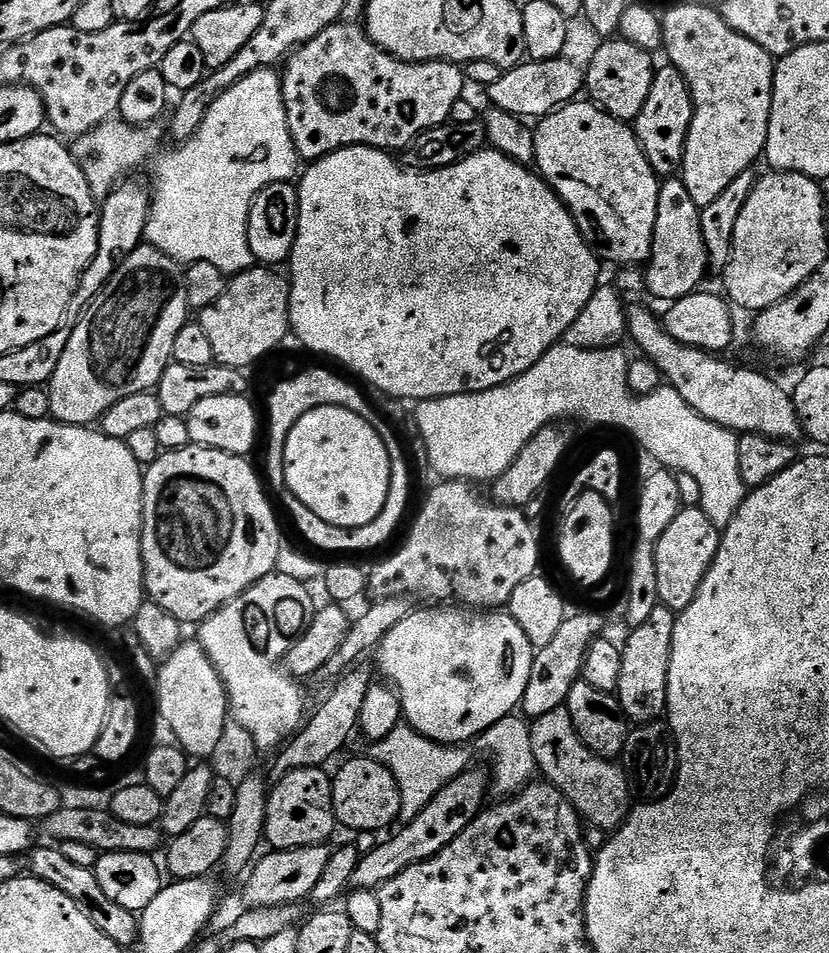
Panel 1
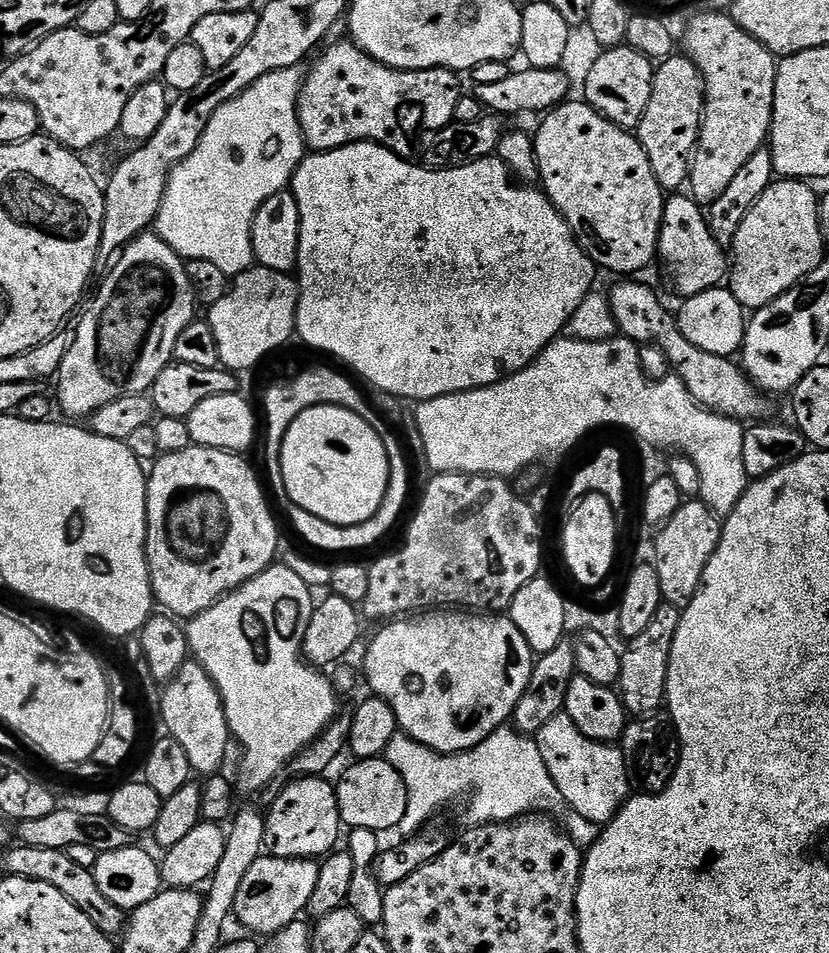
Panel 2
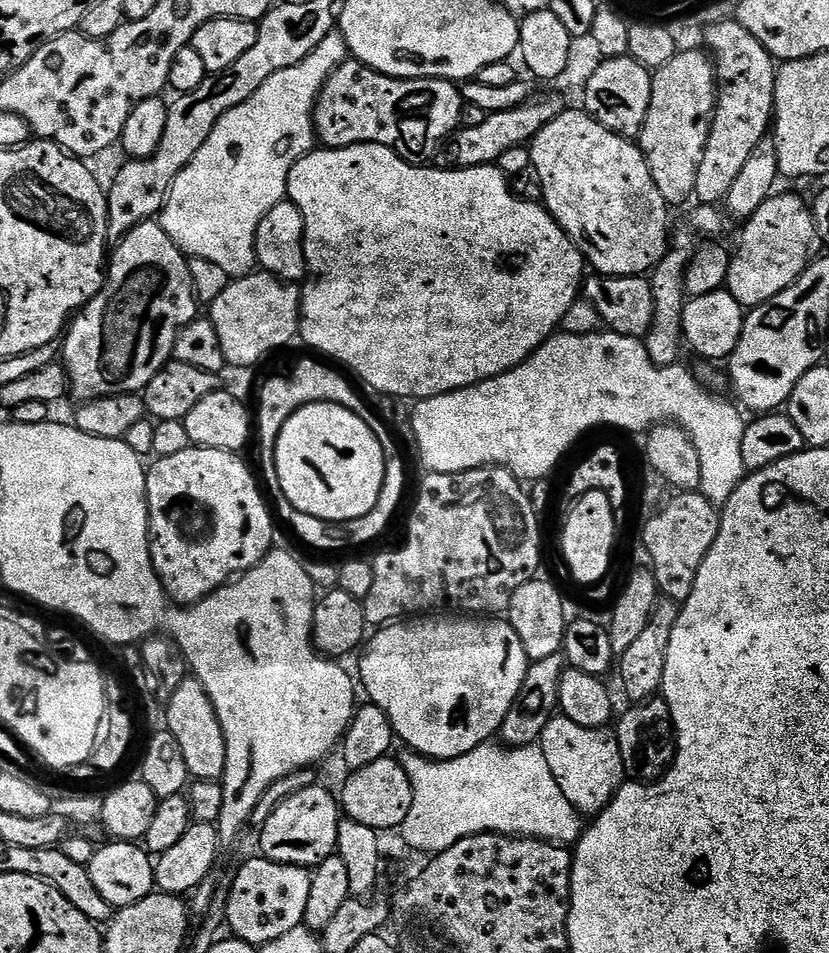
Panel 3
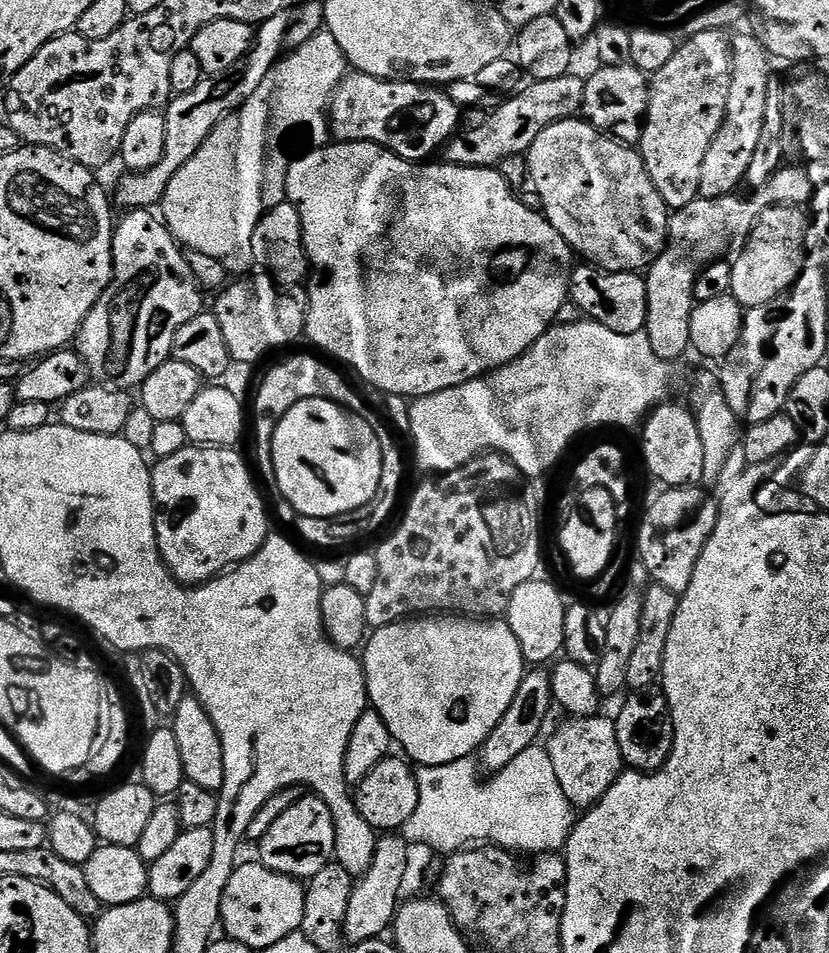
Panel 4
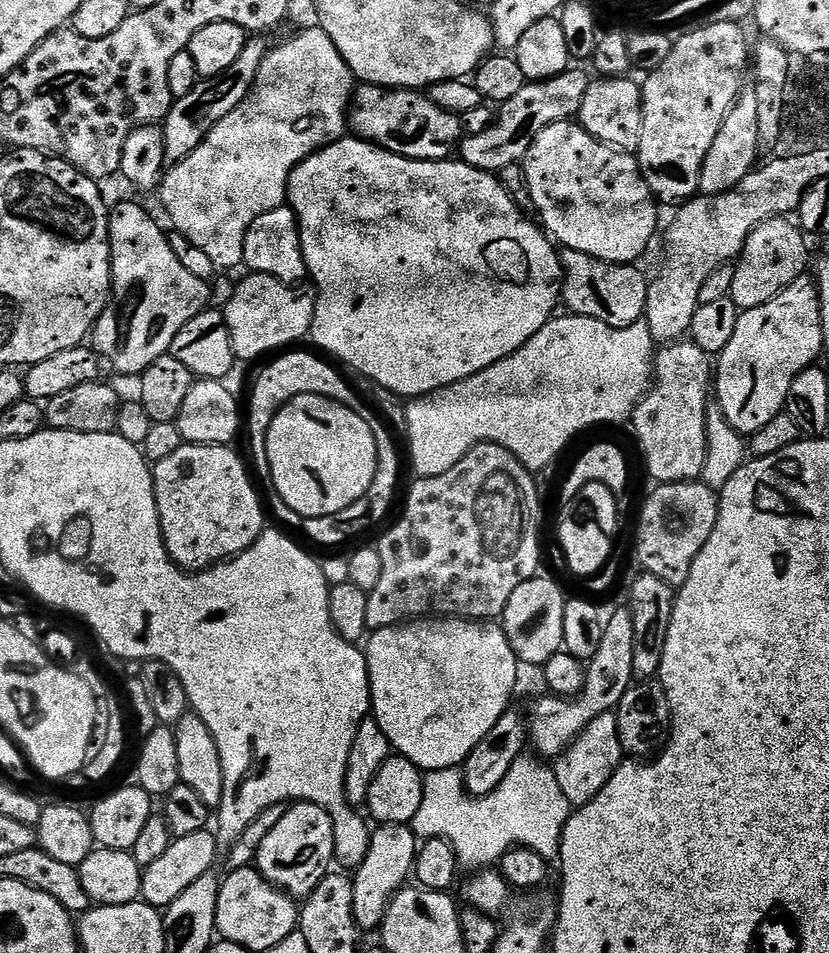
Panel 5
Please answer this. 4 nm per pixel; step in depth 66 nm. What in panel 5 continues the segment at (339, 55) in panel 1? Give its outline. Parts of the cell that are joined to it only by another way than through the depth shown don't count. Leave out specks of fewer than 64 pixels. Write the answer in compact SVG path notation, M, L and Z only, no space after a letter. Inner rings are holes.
M374 84L355 89L348 126L353 137L411 160L447 160L462 139L461 117L442 110L423 91L378 88Z

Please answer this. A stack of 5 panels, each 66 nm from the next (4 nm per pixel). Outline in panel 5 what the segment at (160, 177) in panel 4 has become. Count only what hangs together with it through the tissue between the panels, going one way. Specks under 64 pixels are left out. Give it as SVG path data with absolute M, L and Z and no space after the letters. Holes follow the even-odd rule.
M249 39L242 54L238 54L238 62L234 62L234 66L230 66L230 70L226 70L220 76L201 79L194 86L194 90L190 90L190 94L186 94L186 98L173 103L167 118L162 121L164 145L166 146L164 158L169 165L179 164L187 156L194 154L194 150L198 150L198 146L202 146L202 142L210 134L210 130L214 130L214 126L219 120L226 118L226 114L230 114L230 110L234 110L248 97L258 70L264 61L266 45L260 40L263 39Z

